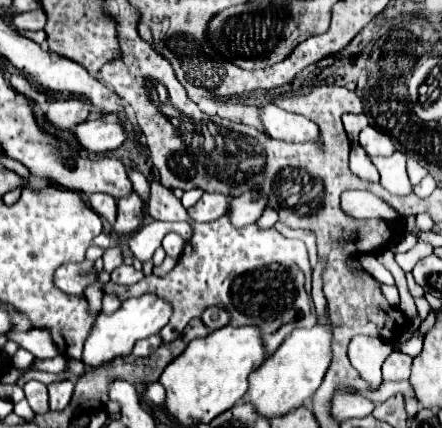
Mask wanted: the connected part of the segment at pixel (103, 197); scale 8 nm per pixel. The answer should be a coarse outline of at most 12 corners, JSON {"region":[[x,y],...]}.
{"region":[[91,194],[89,204],[109,224],[115,222],[117,202],[107,194]]}

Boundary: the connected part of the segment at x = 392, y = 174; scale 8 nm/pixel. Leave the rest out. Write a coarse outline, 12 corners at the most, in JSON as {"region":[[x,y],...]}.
{"region":[[401,152],[373,158],[381,184],[397,196],[413,192]]}

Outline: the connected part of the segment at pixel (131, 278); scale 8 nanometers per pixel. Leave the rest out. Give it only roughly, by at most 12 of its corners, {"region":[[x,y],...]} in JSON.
{"region":[[119,266],[111,272],[115,284],[135,284],[143,272],[133,266]]}

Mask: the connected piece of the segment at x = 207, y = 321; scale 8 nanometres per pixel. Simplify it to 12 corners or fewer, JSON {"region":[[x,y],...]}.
{"region":[[211,306],[201,314],[203,324],[213,332],[227,326],[229,314]]}

